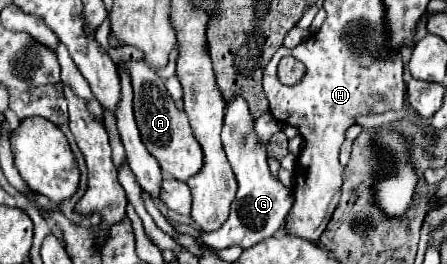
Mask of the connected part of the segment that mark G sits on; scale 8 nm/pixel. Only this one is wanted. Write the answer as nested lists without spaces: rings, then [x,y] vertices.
[[[240,96],[228,102],[226,116],[224,116],[224,128],[222,128],[222,144],[232,164],[232,170],[236,174],[238,192],[236,192],[236,200],[232,202],[230,218],[226,220],[226,224],[216,232],[202,234],[200,240],[212,248],[228,248],[228,246],[250,248],[266,238],[272,238],[282,228],[284,216],[290,212],[294,204],[292,190],[282,186],[272,176],[268,162],[266,162],[266,150],[264,146],[258,144],[258,138],[254,134],[254,118],[250,116],[246,100]]]

